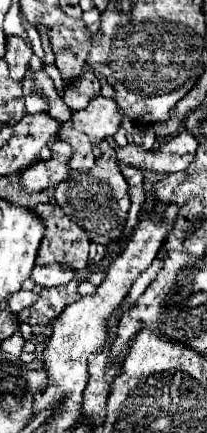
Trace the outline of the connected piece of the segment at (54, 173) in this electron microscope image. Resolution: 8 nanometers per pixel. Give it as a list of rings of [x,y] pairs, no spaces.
[[[56,141],[50,145],[52,159],[48,161],[36,161],[32,169],[26,169],[22,173],[22,187],[24,191],[44,191],[50,187],[56,187],[64,177],[68,177],[68,157],[72,157],[72,147],[66,141]]]

